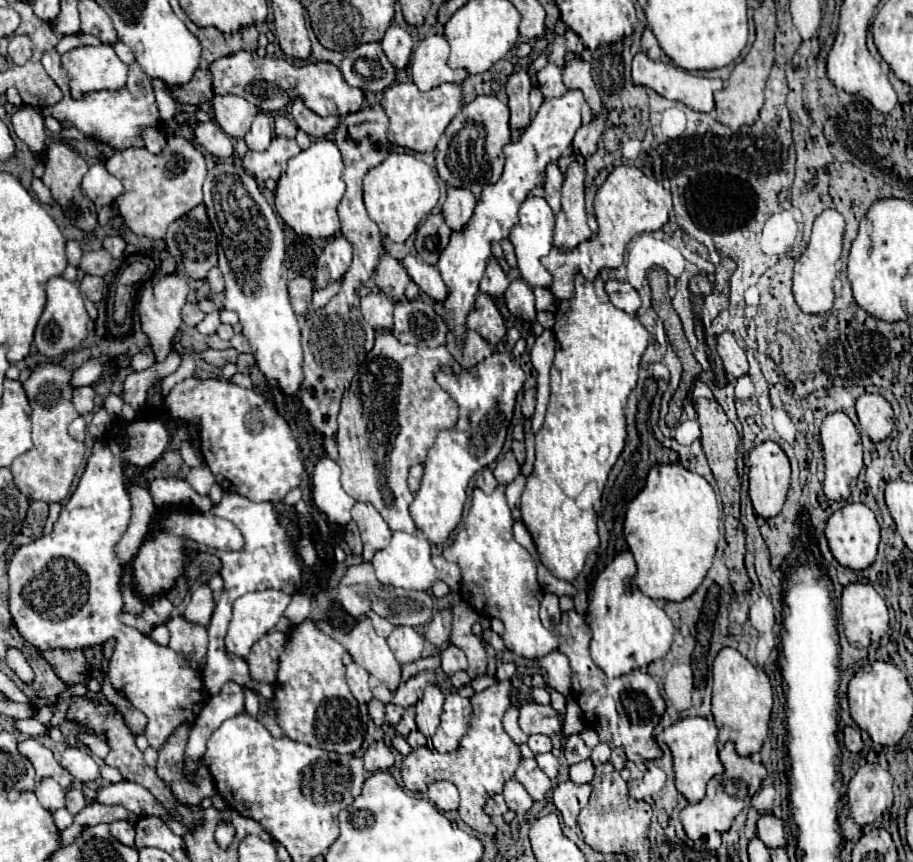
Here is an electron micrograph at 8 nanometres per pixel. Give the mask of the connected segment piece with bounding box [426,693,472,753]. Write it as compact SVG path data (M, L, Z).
M458 693L446 695L438 731L434 733L434 737L427 739L426 746L430 750L436 749L438 753L456 751L460 745L460 739L468 731L470 719L472 719L470 701L466 697L460 697Z

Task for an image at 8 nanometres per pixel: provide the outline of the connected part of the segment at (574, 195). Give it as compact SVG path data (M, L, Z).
M572 163L564 187L562 187L562 209L556 215L556 229L554 229L554 245L568 253L576 249L580 243L590 239L590 227L586 223L586 209L584 209L584 165Z

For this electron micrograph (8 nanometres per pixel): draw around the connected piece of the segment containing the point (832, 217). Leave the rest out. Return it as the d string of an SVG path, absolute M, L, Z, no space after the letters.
M834 209L822 211L814 221L808 249L796 261L792 275L792 291L802 313L826 313L832 309L834 305L832 283L836 279L836 267L842 255L842 237L844 237L844 217Z

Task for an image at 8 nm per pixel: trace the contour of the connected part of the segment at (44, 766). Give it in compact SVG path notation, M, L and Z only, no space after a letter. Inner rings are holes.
M26 739L20 743L20 753L26 755L30 759L30 763L34 765L36 769L36 779L44 779L44 777L52 777L56 779L64 791L70 789L72 785L72 775L68 775L60 763L54 759L52 751L48 747L44 747L40 741L36 739ZM66 773L66 775L64 775Z

